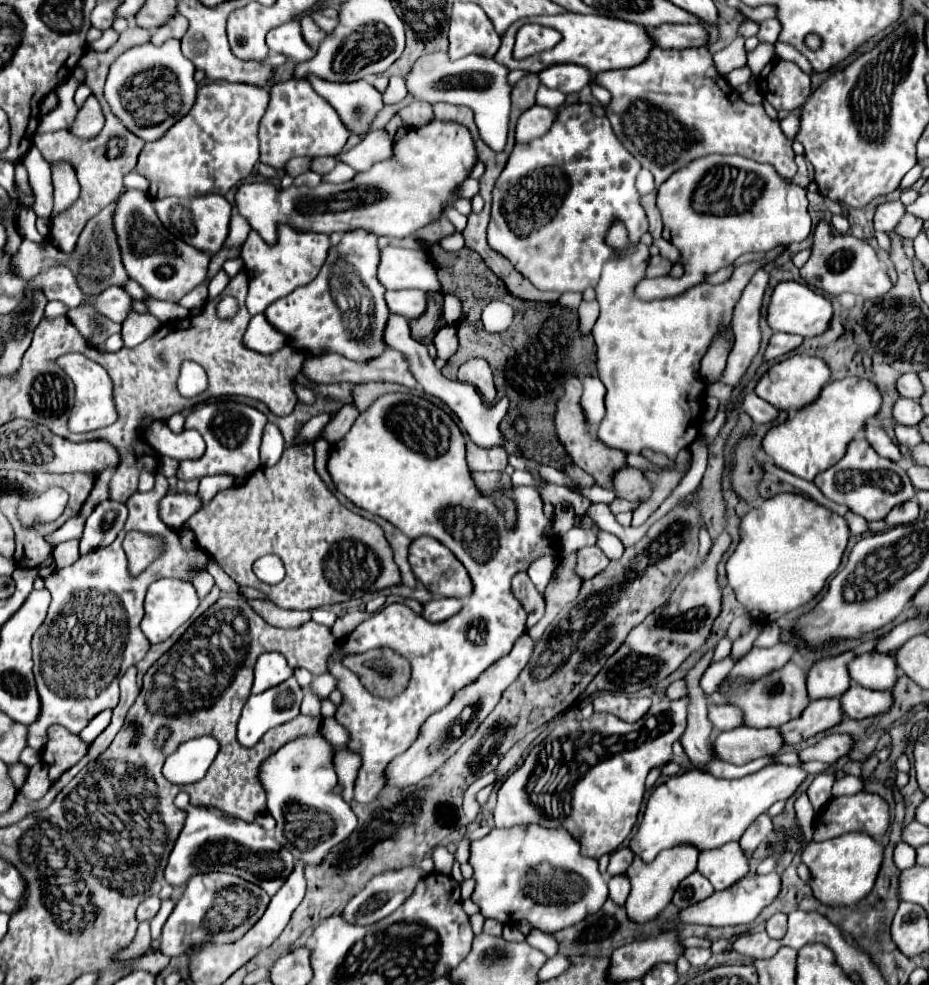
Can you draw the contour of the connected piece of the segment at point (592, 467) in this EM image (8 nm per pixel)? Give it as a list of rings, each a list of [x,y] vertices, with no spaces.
[[[567,378],[565,380],[565,392],[563,396],[557,400],[557,408],[555,408],[555,430],[557,430],[557,438],[559,442],[565,446],[567,454],[571,456],[571,460],[583,468],[587,474],[591,474],[599,484],[603,484],[605,488],[611,486],[611,476],[617,468],[623,466],[625,462],[625,454],[621,450],[613,450],[605,444],[601,444],[595,434],[593,428],[585,426],[585,418],[579,406],[579,396],[581,396],[581,382],[577,378]]]

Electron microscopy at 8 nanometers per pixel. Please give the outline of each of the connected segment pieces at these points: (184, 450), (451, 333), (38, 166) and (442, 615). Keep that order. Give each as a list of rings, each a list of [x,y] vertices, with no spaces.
[[[153,422],[145,430],[145,440],[157,454],[171,456],[175,460],[199,458],[205,452],[205,442],[199,432],[183,430],[181,434],[173,434],[165,422]]]
[[[445,326],[441,328],[435,335],[433,344],[437,350],[438,358],[449,360],[449,356],[453,356],[457,352],[457,330],[455,326]]]
[[[32,146],[23,158],[27,169],[28,181],[35,193],[33,210],[37,216],[49,218],[53,210],[53,186],[51,181],[51,169],[37,147]]]
[[[433,598],[427,604],[423,604],[423,618],[427,618],[429,622],[441,622],[451,618],[453,614],[457,614],[457,610],[461,610],[463,602],[459,598]]]

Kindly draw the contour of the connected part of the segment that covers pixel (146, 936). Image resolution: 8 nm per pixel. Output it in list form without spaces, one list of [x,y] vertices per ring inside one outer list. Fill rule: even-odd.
[[[141,922],[141,924],[139,924],[139,930],[137,930],[137,936],[135,936],[135,940],[133,940],[133,944],[131,944],[127,950],[123,950],[123,952],[119,954],[119,958],[121,958],[121,960],[135,958],[135,956],[143,954],[143,952],[149,948],[149,944],[151,944],[149,922]]]

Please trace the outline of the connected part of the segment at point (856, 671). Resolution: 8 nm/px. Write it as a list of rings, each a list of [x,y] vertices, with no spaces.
[[[859,654],[847,666],[851,680],[869,690],[891,690],[897,682],[897,666],[893,664],[893,656],[889,654]]]

